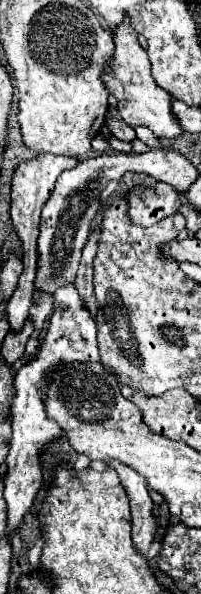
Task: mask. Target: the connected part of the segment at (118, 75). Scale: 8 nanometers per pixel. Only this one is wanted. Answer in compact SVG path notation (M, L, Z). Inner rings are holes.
M125 20L121 26L115 28L113 40L115 40L115 58L109 66L109 70L105 70L103 82L105 82L105 88L119 100L117 110L119 110L121 118L131 128L137 128L137 126L149 128L157 138L171 138L171 140L179 138L183 134L183 130L171 110L173 98L153 80L151 62L147 58L147 52L139 46L137 34L129 26L129 20Z

